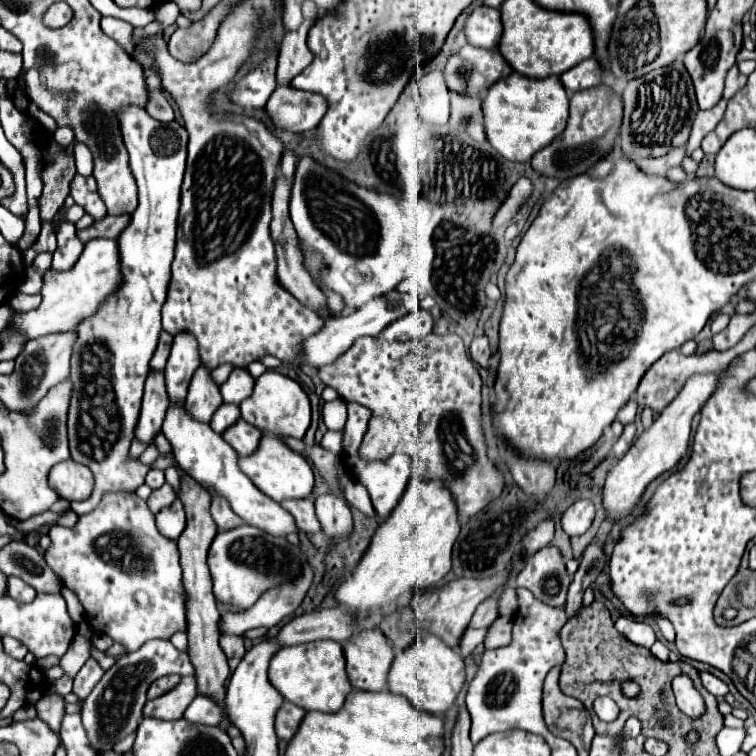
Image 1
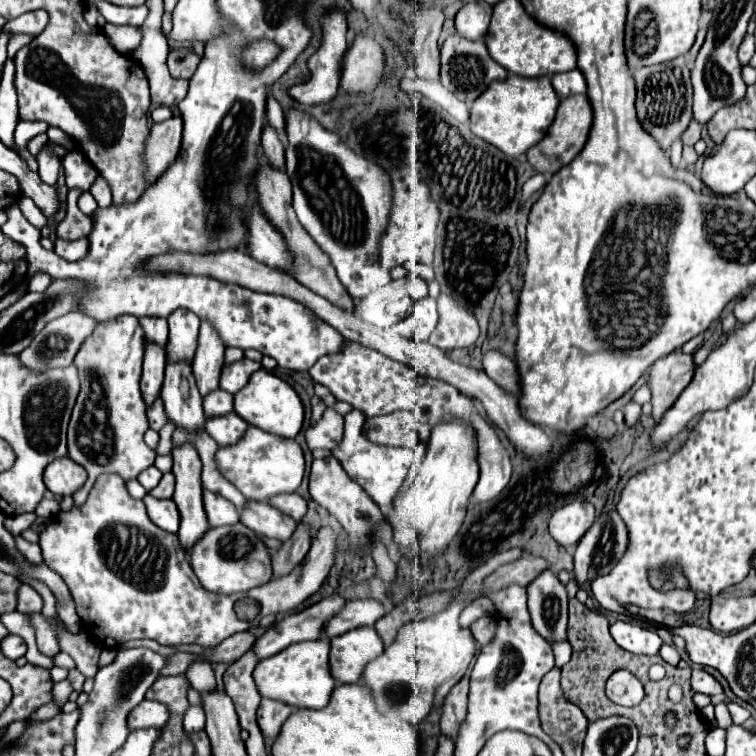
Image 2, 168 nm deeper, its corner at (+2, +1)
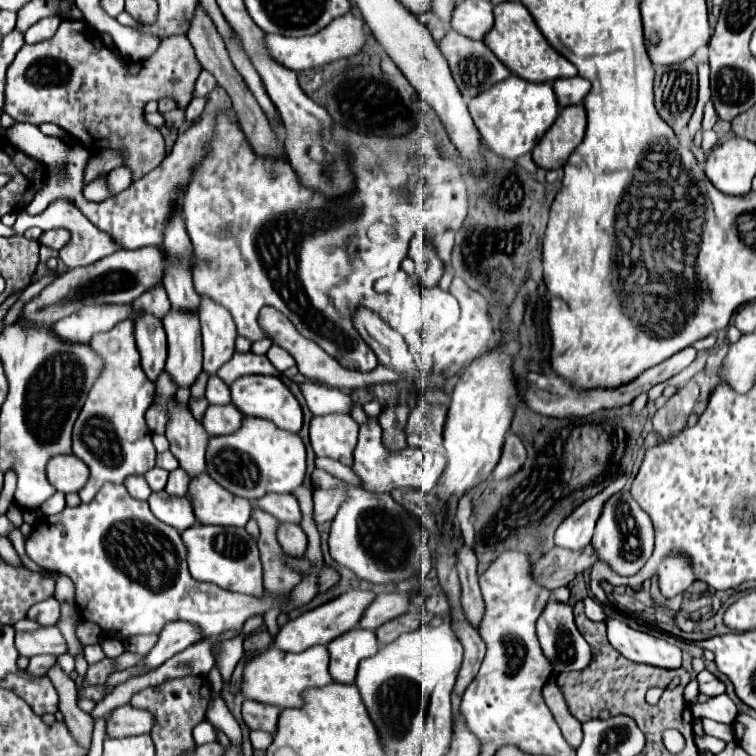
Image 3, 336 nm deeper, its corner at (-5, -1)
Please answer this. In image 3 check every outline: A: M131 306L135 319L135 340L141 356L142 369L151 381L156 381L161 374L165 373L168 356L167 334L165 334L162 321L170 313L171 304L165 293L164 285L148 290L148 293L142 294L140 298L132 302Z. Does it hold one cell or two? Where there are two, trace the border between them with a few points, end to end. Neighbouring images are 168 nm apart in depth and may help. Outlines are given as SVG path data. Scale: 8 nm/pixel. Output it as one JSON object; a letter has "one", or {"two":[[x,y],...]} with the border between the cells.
{"A":{"two":[[134,316],[146,313],[161,321]]}}

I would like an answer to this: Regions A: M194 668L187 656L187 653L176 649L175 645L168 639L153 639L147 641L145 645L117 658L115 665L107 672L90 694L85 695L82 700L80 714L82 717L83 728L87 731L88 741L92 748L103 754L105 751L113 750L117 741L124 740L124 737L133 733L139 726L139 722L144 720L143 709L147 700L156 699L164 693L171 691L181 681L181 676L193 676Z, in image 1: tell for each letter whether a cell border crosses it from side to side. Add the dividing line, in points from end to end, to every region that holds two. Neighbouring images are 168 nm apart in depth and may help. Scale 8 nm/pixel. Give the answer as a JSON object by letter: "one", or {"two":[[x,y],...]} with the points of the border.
{"A":{"two":[[180,676],[176,673],[161,676],[146,690],[145,696],[148,699]]}}

